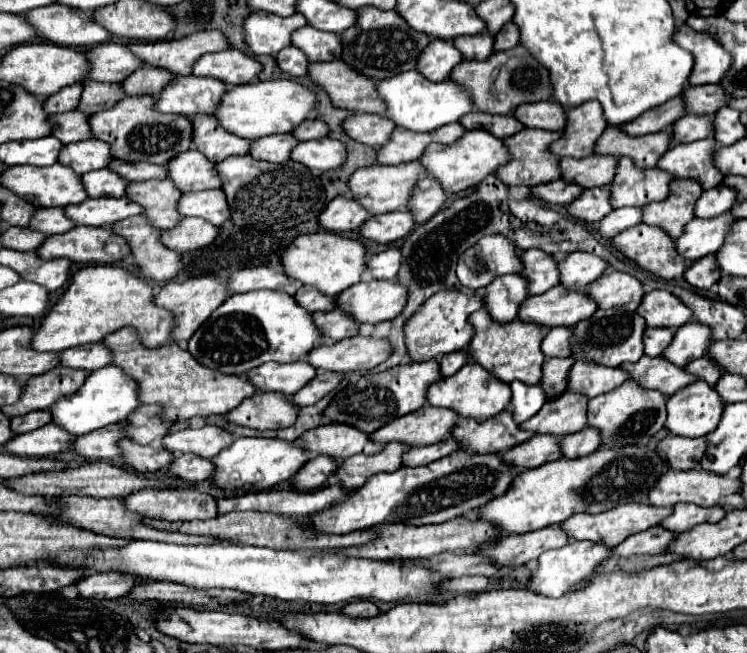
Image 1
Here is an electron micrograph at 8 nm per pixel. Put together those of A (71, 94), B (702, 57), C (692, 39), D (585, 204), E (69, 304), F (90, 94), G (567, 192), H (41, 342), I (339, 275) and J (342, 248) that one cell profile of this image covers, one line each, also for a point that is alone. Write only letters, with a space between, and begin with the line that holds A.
A
B C
D
E H
F
G
I J

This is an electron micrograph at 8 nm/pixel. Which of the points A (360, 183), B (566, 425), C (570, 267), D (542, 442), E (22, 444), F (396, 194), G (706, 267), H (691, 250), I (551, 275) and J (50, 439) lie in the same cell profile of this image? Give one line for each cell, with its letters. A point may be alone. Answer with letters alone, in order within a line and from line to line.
A F
B
C
D
E J
G
H
I

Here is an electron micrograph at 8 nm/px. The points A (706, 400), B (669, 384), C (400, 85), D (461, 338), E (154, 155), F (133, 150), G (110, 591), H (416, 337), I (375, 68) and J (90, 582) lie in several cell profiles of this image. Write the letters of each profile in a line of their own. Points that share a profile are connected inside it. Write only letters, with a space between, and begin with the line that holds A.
A
B
C
D H
E F
G J
I

